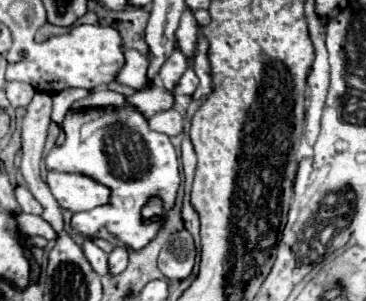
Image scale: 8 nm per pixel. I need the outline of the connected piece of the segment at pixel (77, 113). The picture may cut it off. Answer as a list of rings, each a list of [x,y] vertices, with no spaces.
[[[98,92],[76,102],[64,120],[66,140],[62,146],[52,148],[46,156],[46,168],[56,172],[74,172],[96,180],[110,188],[110,200],[88,212],[72,214],[70,226],[88,236],[96,238],[100,228],[106,228],[130,250],[140,250],[148,246],[164,224],[164,216],[150,218],[150,224],[142,220],[142,208],[150,198],[160,198],[164,202],[164,214],[172,210],[180,174],[176,150],[166,134],[150,130],[146,118],[136,114],[132,106],[122,110],[98,110]]]

